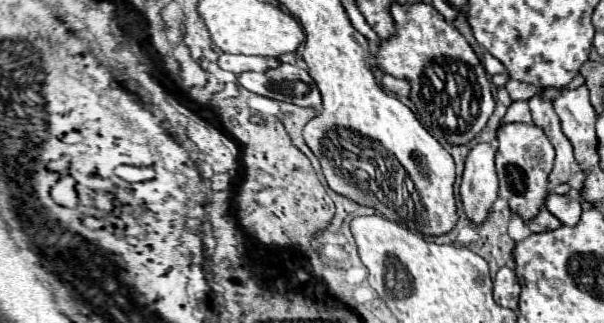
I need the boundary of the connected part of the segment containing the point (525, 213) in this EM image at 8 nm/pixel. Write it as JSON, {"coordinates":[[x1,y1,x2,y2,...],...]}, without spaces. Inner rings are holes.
{"coordinates":[[505,123,497,133,497,175,499,175,499,197,505,199,515,215,525,223,539,215,549,195,549,173,553,169,555,149,545,137,543,129,527,123]]}

